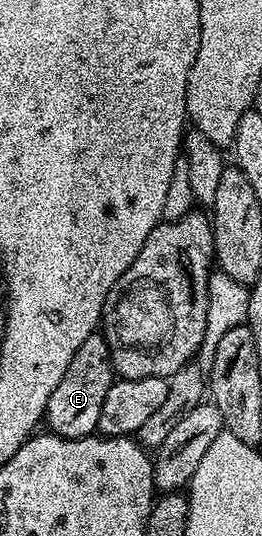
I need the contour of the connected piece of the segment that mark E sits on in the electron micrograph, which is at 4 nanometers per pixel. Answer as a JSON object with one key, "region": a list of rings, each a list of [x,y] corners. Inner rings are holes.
{"region":[[[95,332],[84,340],[84,344],[80,344],[76,356],[72,356],[72,364],[68,364],[68,372],[64,372],[64,380],[56,384],[56,392],[48,398],[44,422],[50,425],[47,426],[49,433],[59,434],[61,438],[91,437],[97,431],[108,388],[112,388],[115,380],[114,364],[106,339]]]}

